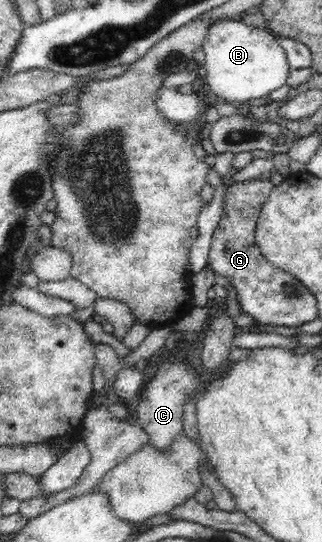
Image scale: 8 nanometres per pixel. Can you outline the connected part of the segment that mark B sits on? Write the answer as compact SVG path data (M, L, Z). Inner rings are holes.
M225 19L211 23L202 46L205 53L206 81L219 98L229 102L263 98L286 84L290 66L275 36L243 21Z

